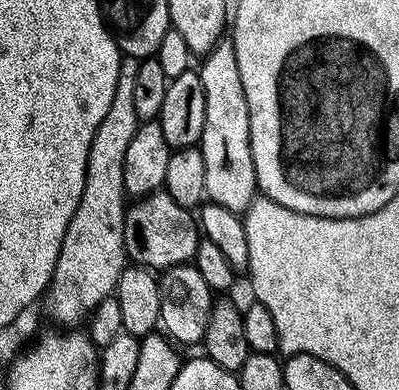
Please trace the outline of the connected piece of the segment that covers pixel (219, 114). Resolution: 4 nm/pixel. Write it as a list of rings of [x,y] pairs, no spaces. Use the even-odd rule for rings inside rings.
[[[219,41],[211,53],[201,58],[202,66],[197,70],[204,83],[204,135],[200,148],[204,155],[206,197],[228,211],[242,215],[254,202],[259,192],[256,167],[250,146],[250,112],[248,99],[244,95],[244,83],[240,83],[240,67],[236,63],[234,42]]]

